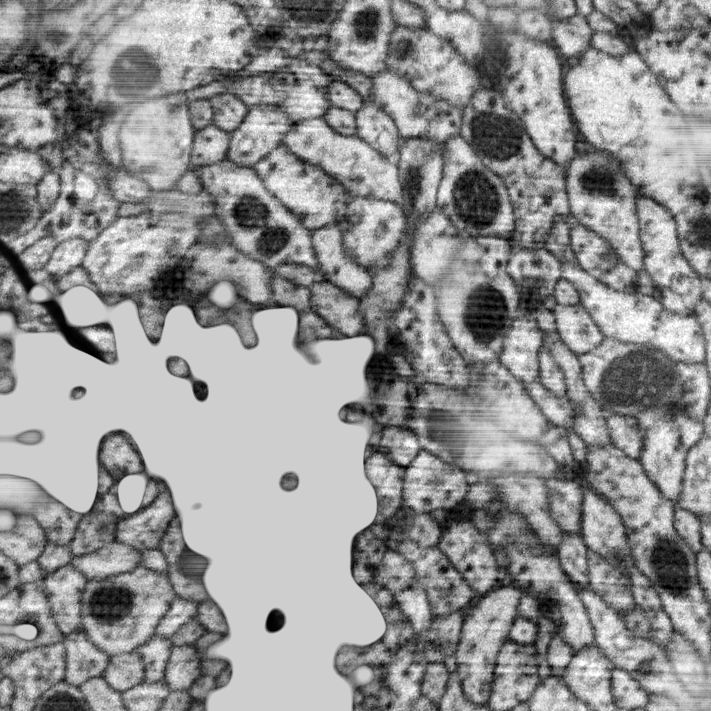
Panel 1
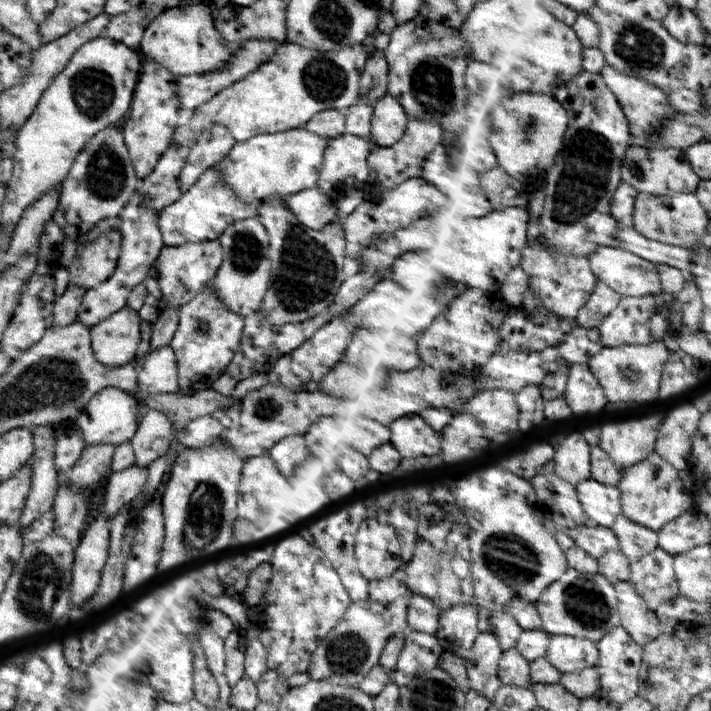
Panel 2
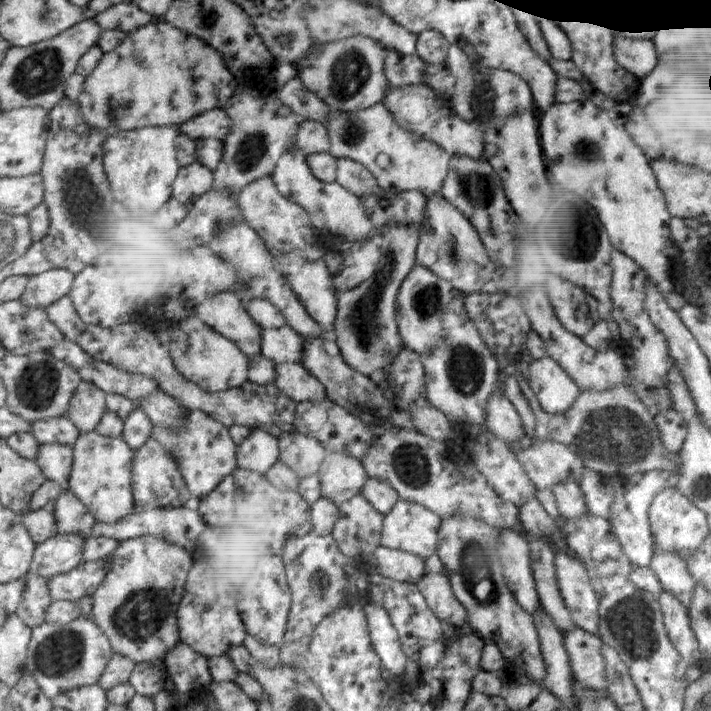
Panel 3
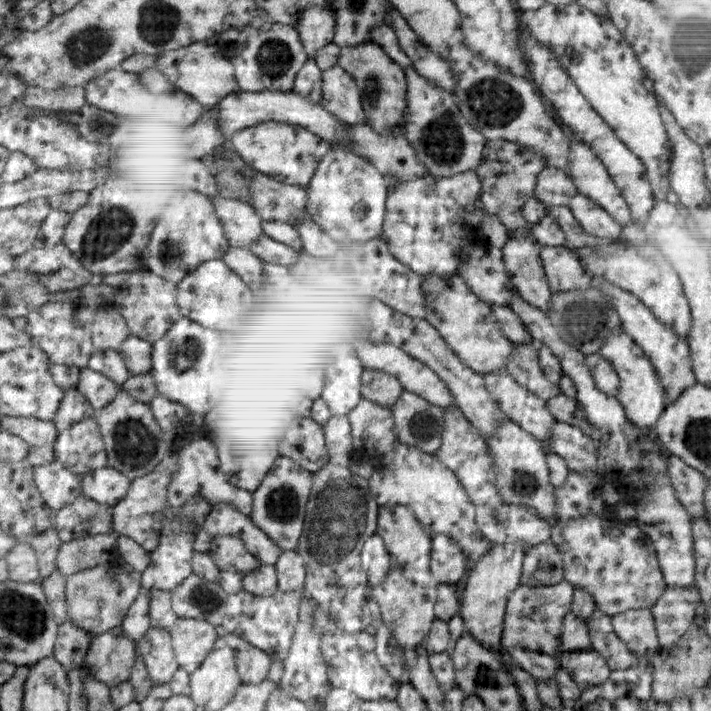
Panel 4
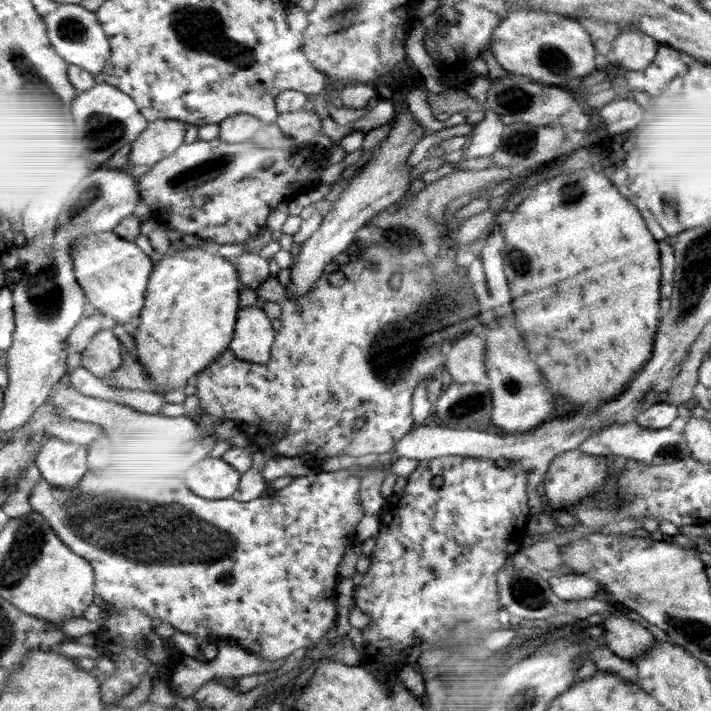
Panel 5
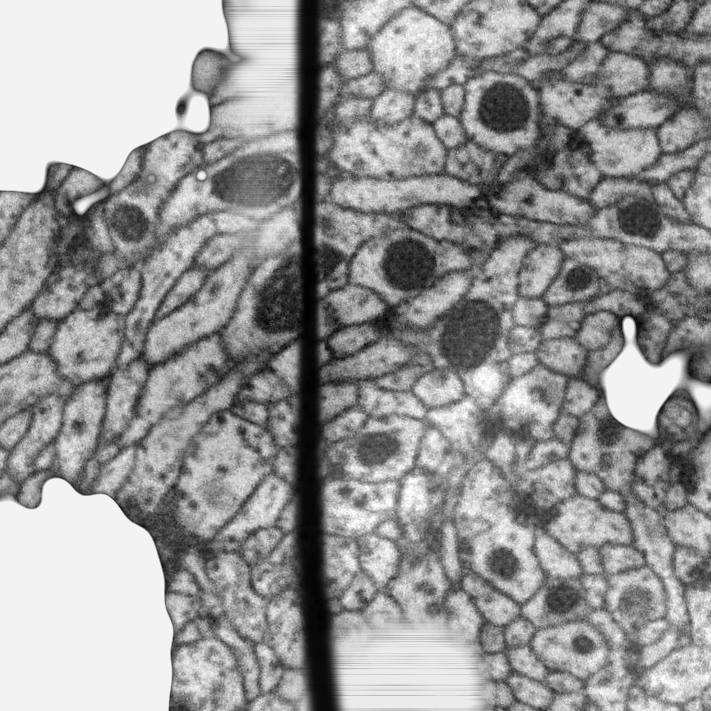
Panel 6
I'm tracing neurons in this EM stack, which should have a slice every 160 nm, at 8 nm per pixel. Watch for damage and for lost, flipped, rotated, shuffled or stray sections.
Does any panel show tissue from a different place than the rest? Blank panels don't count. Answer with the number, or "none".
5

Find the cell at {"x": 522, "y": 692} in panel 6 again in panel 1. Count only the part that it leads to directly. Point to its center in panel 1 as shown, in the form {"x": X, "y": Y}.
{"x": 144, "y": 701}

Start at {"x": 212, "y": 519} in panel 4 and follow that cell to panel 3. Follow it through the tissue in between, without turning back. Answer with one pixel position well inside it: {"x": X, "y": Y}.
{"x": 209, "y": 623}

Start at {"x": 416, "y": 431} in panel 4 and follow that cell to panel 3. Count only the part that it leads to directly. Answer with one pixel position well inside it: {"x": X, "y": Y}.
{"x": 408, "y": 527}

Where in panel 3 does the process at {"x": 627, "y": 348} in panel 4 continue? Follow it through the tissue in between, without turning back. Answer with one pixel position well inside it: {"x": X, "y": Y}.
{"x": 630, "y": 521}

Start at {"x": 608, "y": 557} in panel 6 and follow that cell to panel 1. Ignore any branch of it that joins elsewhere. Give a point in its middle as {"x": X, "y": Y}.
{"x": 144, "y": 531}

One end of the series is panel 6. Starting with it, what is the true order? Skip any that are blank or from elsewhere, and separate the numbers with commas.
6, 2, 3, 1, 4

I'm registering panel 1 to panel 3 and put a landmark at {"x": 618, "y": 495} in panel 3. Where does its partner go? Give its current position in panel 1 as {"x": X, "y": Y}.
{"x": 657, "y": 439}

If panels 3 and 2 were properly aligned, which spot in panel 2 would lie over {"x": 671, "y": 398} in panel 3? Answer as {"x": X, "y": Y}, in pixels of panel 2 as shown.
{"x": 9, "y": 340}

